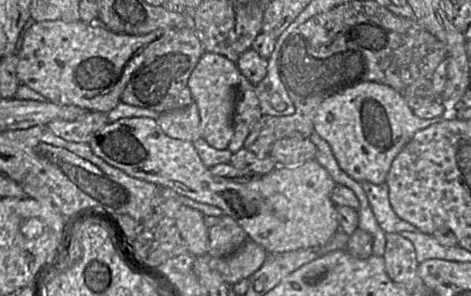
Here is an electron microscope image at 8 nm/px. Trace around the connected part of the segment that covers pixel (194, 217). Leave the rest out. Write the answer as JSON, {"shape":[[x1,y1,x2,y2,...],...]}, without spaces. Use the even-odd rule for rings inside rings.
{"shape":[[181,205,176,213,176,226,184,240,188,253,195,257,208,255,209,231,200,211]]}

